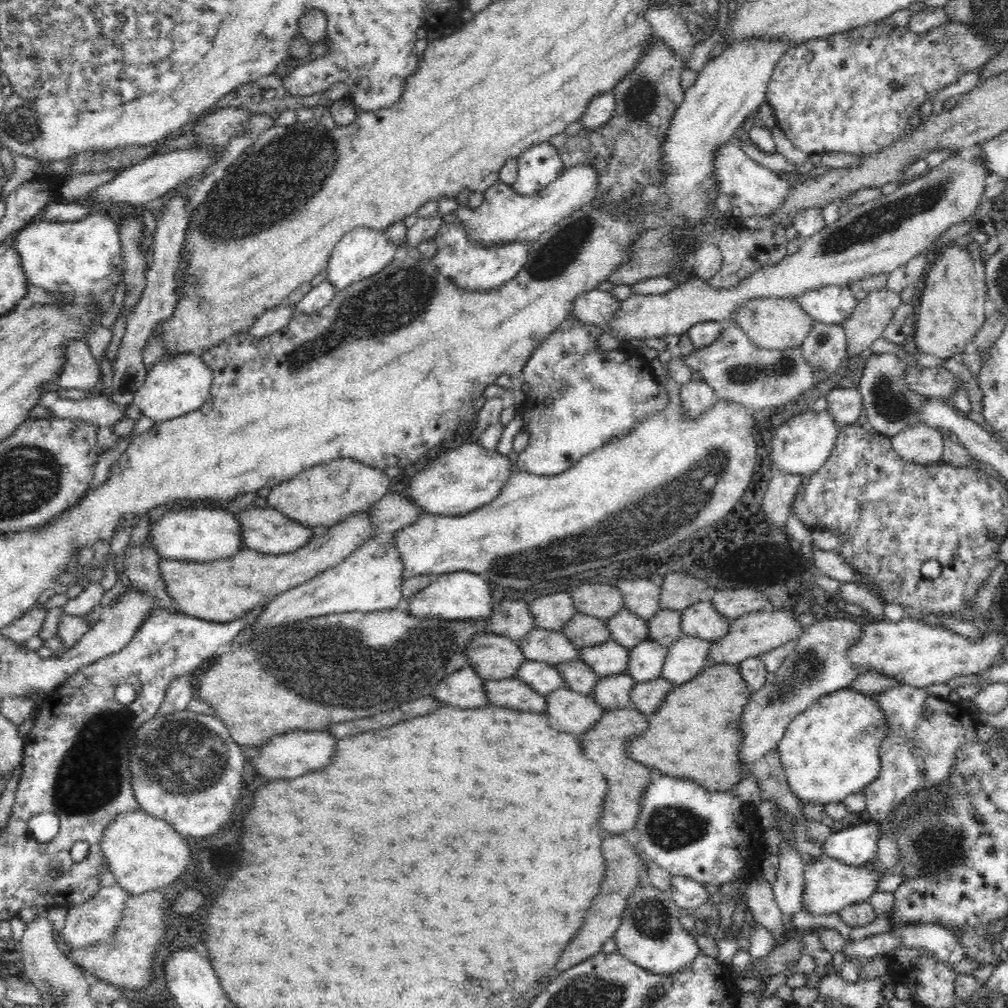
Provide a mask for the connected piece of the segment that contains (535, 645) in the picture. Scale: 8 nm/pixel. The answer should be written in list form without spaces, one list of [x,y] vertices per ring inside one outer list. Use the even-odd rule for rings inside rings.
[[[535,627],[526,638],[520,640],[519,645],[526,661],[545,662],[556,667],[579,659],[579,647],[575,647],[562,632]]]

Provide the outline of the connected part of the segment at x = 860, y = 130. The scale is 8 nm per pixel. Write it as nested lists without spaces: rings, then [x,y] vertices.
[[[874,21],[866,24],[866,26],[849,29],[843,32],[836,32],[833,36],[810,40],[801,44],[794,44],[790,50],[782,56],[782,60],[778,60],[778,66],[774,68],[771,80],[767,87],[767,102],[774,109],[777,123],[784,131],[784,134],[792,141],[792,144],[802,152],[808,154],[822,154],[826,152],[845,152],[848,154],[856,154],[858,156],[868,156],[873,152],[880,152],[882,148],[890,146],[904,136],[904,130],[909,125],[908,117],[918,111],[920,106],[930,99],[936,99],[937,93],[958,81],[963,73],[978,70],[990,60],[994,58],[998,52],[1002,52],[1006,45],[1002,43],[990,43],[982,36],[978,35],[978,30],[974,27],[958,22],[947,21],[947,23],[932,28],[926,34],[915,34],[908,26],[904,28],[896,28],[890,24],[884,24],[884,21]]]

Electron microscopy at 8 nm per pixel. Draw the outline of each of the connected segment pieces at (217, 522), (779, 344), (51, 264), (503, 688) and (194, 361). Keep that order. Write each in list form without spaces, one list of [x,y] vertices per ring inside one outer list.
[[[186,508],[181,512],[170,509],[150,528],[151,546],[162,559],[210,562],[224,560],[241,552],[243,547],[242,526],[237,516],[224,509]]]
[[[754,298],[744,303],[732,316],[732,319],[740,324],[742,330],[759,349],[785,351],[788,348],[798,348],[815,324],[815,320],[806,314],[795,299]]]
[[[106,213],[90,214],[74,222],[32,221],[16,234],[14,247],[27,282],[49,293],[94,296],[123,280],[124,257],[118,225]]]
[[[506,677],[502,680],[484,679],[484,689],[490,705],[536,714],[546,712],[546,697],[538,694],[518,677]]]
[[[166,353],[162,360],[156,362],[147,371],[144,384],[135,392],[133,403],[138,406],[144,416],[159,423],[202,408],[210,394],[212,383],[212,369],[199,354]]]

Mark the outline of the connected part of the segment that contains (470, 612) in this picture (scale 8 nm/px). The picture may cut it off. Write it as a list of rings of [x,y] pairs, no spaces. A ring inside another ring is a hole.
[[[456,571],[437,575],[430,585],[410,596],[403,603],[410,615],[416,617],[438,617],[439,619],[460,619],[462,621],[486,620],[493,609],[491,586],[481,574],[470,571]]]

